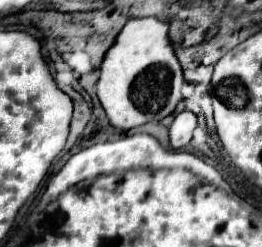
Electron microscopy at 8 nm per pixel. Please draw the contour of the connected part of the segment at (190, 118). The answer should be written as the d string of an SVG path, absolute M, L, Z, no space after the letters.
M180 112L180 114L176 114L174 122L168 128L170 146L176 148L176 150L184 148L192 140L194 128L196 128L196 114L192 114L192 112Z

